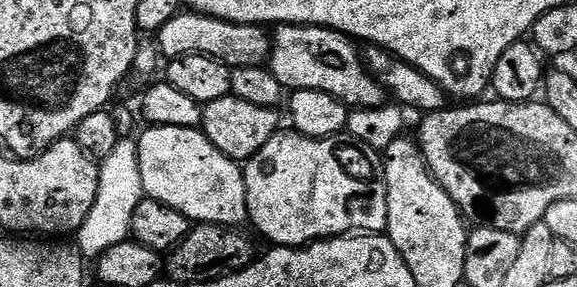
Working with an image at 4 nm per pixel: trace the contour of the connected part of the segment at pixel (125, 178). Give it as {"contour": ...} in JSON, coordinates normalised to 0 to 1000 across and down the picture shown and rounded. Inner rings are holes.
{"contour":[[[205,481],[192,547],[172,568],[172,672],[165,686],[165,714],[158,742],[151,742],[151,770],[144,770],[130,822],[130,857],[149,906],[165,909],[199,868],[208,847],[225,829],[234,787],[237,735],[244,725],[244,697],[253,690],[248,631],[241,603],[241,533],[237,502],[227,481]]]}

